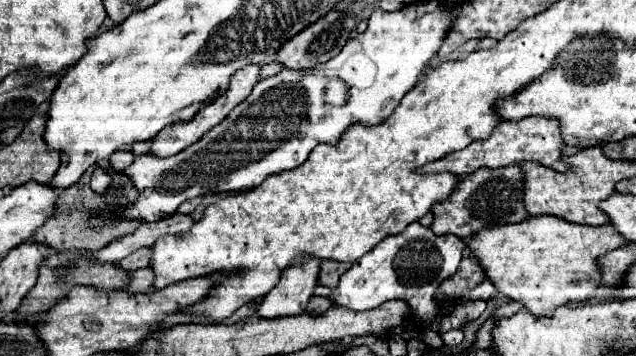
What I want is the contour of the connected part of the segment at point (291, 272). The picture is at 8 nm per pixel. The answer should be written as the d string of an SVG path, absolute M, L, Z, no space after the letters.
M307 259L295 267L291 265L281 275L279 285L265 295L257 309L257 315L261 319L275 319L305 313L313 289L317 287L317 277L319 277L317 259Z

